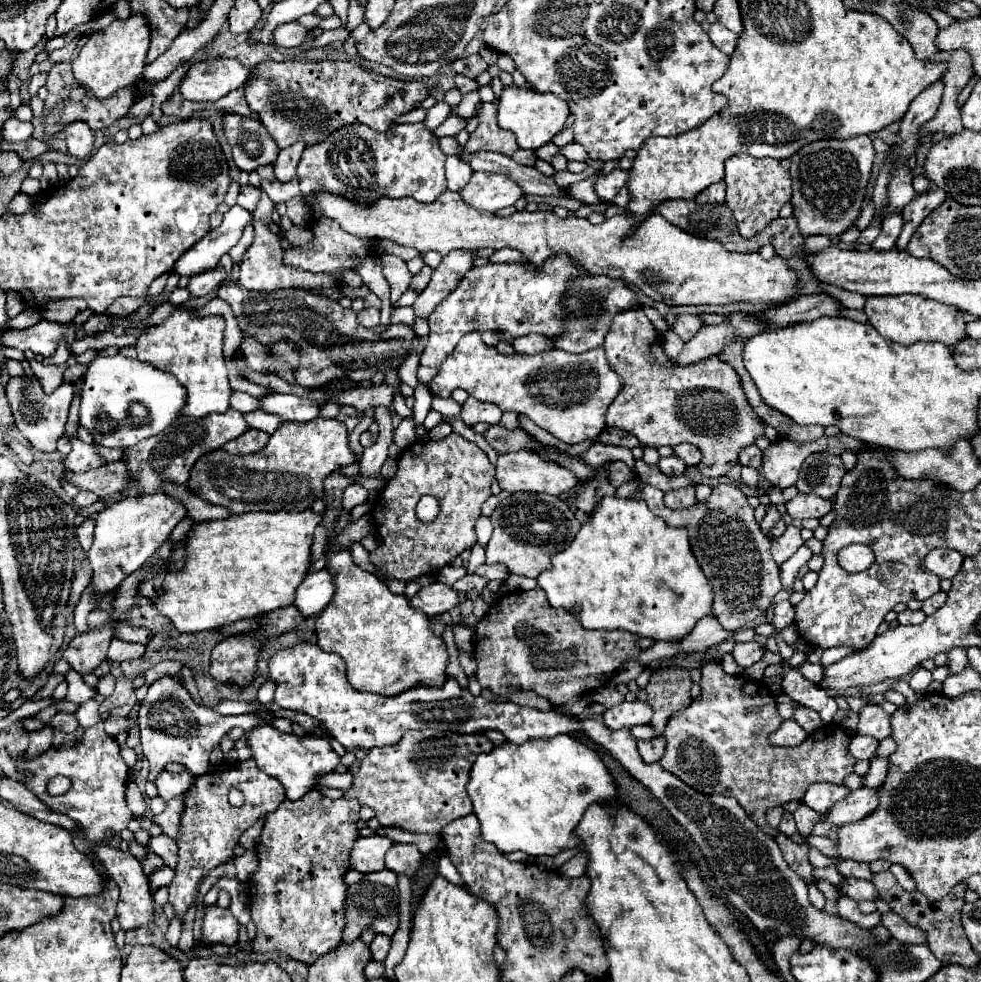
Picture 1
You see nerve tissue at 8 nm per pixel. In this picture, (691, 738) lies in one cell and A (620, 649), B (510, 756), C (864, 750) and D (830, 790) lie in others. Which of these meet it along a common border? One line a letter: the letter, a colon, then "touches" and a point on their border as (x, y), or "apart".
A: apart
B: apart
C: touches (848, 749)
D: touches (819, 781)

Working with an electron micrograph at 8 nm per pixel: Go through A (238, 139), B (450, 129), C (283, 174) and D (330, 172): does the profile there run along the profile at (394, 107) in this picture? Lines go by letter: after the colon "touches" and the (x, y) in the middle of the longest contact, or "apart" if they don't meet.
A: touches (270, 135)
B: apart
C: touches (293, 144)
D: touches (352, 123)

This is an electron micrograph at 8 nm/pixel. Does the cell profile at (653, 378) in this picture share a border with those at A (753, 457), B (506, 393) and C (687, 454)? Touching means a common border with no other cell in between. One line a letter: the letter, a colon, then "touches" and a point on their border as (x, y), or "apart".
A: touches (743, 448)
B: touches (620, 380)
C: touches (694, 446)

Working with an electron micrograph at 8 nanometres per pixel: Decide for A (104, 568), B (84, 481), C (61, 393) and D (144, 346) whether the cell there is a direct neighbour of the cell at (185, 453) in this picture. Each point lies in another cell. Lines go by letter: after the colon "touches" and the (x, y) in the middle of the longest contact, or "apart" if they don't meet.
A: touches (139, 496)
B: touches (128, 476)
C: apart
D: touches (206, 415)

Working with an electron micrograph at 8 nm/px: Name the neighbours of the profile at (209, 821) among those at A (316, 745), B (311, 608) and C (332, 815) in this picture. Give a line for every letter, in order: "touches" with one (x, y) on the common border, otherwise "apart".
A: touches (270, 776)
B: apart
C: touches (276, 807)

